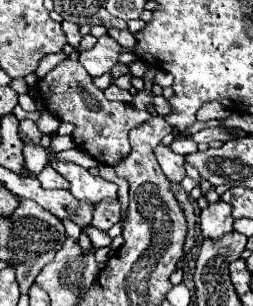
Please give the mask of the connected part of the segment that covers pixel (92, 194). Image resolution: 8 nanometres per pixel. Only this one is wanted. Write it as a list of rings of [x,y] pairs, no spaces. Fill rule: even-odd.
[[[54,160],[50,166],[70,182],[70,192],[76,196],[76,200],[88,200],[90,204],[98,204],[102,200],[116,200],[118,196],[116,184],[106,182],[100,176],[92,176],[86,168],[74,162]]]

